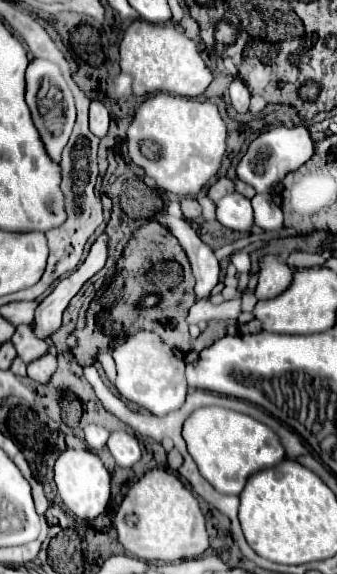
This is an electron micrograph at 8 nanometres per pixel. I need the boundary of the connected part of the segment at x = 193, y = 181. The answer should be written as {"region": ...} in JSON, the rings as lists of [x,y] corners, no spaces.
{"region":[[[157,93],[143,101],[127,127],[127,149],[135,165],[153,177],[161,191],[177,195],[197,195],[219,171],[225,153],[227,129],[217,105],[197,99],[183,99]]]}

